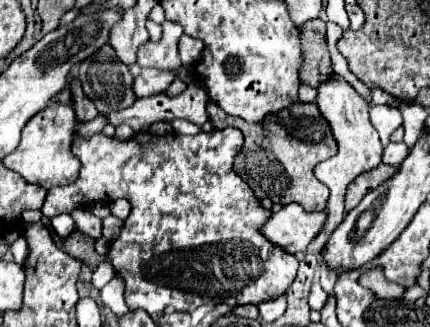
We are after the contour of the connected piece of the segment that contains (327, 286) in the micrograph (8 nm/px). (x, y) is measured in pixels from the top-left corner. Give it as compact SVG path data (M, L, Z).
M319 264L319 282L321 282L321 286L323 286L323 290L325 290L327 294L333 294L335 280L337 280L335 270L327 268L327 264Z

